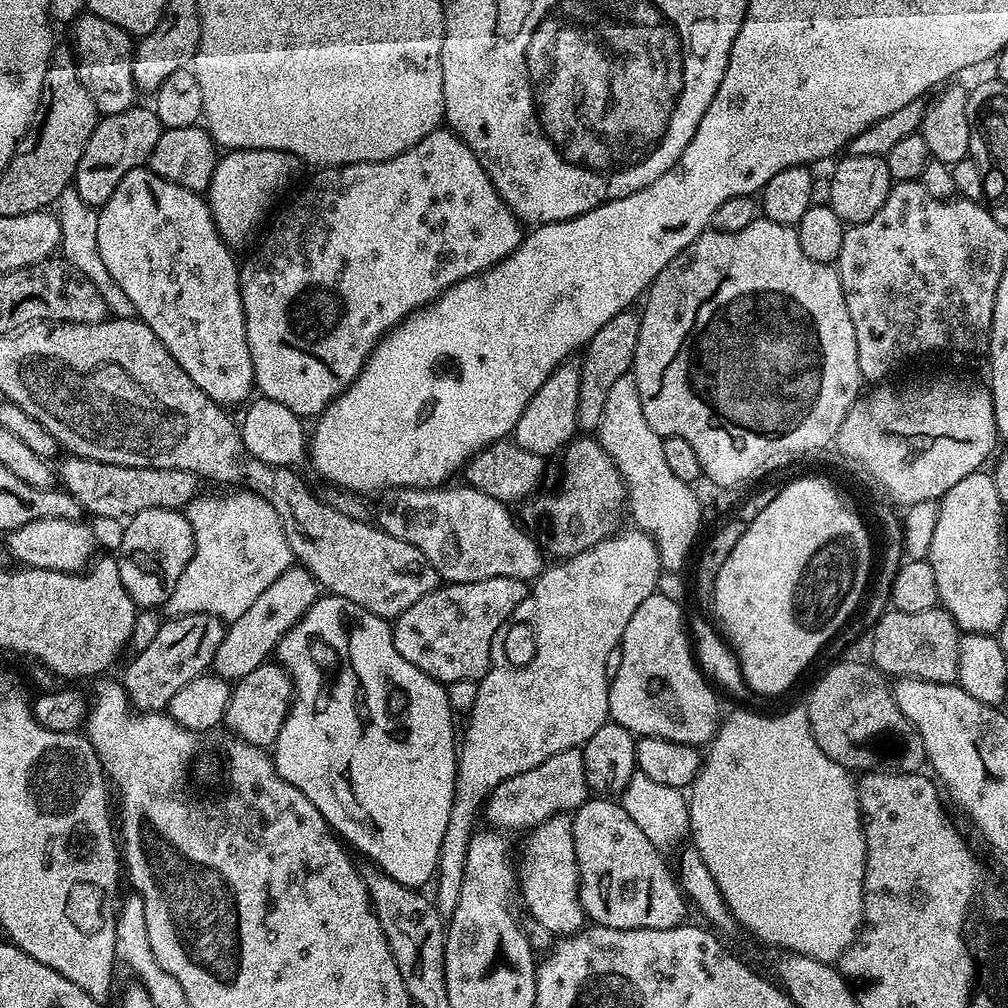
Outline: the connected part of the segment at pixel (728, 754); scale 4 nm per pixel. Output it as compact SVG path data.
M803 707L792 708L781 716L763 716L760 712L732 712L723 717L716 735L707 745L700 773L687 793L689 808L690 840L698 850L710 878L718 886L726 906L731 910L737 925L753 932L764 944L775 950L797 952L827 964L839 961L840 955L855 942L864 918L864 871L866 870L866 842L864 841L864 817L860 815L860 794L857 781L849 769L822 754L822 746L814 740L810 718Z

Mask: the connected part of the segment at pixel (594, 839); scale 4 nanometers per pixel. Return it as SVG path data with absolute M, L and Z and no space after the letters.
M589 798L572 816L574 854L580 875L580 905L593 925L614 930L666 930L676 928L685 919L686 897L677 877L668 869L661 849L650 842L642 829L630 818L620 802L612 798Z

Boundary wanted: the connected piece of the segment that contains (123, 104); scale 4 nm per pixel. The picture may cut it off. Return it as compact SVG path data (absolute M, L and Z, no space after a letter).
M84 10L70 23L68 36L72 52L76 56L78 78L86 86L86 94L94 98L94 106L100 116L122 114L122 110L137 103L138 89L134 82L133 37L122 26L98 18L98 14Z

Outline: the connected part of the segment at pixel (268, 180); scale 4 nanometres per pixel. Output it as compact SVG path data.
M253 148L228 150L217 159L206 199L218 234L228 243L229 248L239 250L255 234L260 219L269 215L268 207L279 194L284 180L291 178L292 164L294 158L289 152Z

